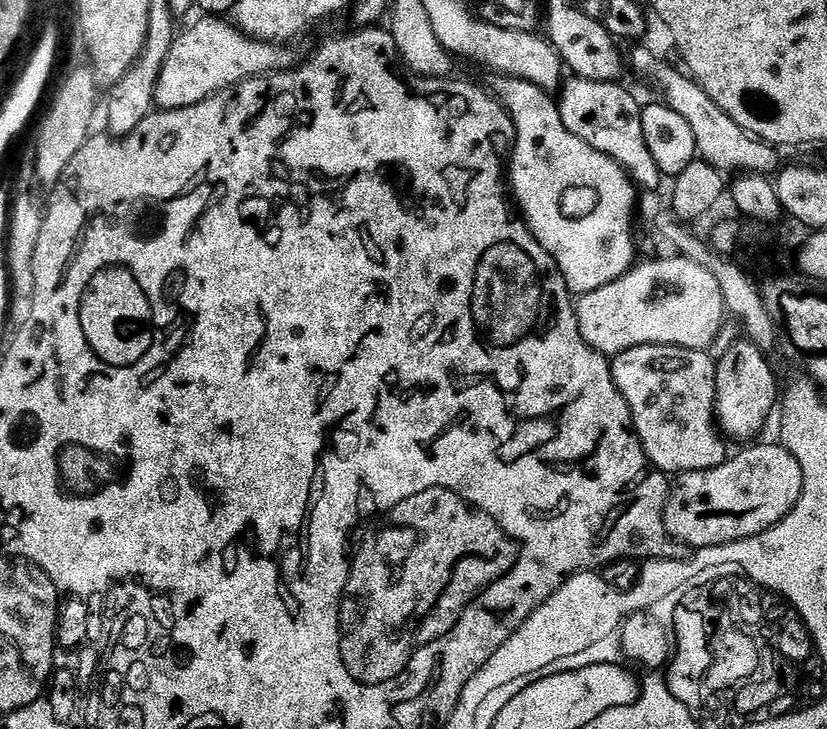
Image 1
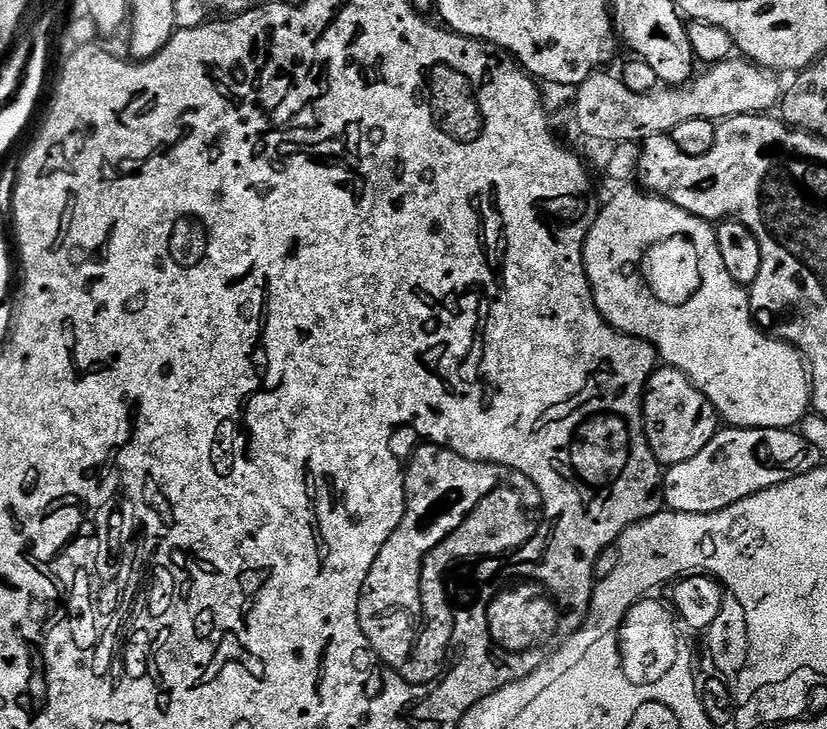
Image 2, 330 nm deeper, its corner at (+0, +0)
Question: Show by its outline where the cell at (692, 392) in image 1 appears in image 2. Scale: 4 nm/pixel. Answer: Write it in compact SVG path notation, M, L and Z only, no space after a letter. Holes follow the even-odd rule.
M671 366L657 367L644 393L644 432L652 447L656 460L662 466L690 462L698 450L702 450L716 436L722 421L716 415L716 408L694 386L692 379Z

